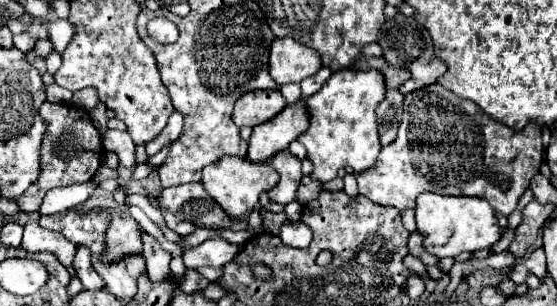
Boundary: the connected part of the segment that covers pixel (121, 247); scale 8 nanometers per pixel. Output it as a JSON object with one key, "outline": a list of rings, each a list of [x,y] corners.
{"outline":[[[93,207],[87,213],[109,213],[111,223],[107,227],[105,235],[105,251],[103,251],[103,263],[125,259],[127,255],[141,255],[143,251],[143,229],[141,225],[121,209],[107,209],[107,207]]]}

